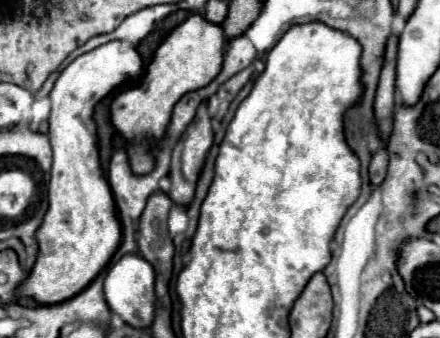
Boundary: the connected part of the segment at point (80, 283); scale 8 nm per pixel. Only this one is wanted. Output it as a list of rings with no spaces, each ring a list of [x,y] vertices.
[[[112,40],[108,44],[102,44],[100,48],[94,48],[92,52],[86,52],[78,56],[74,62],[70,62],[58,76],[52,92],[50,92],[50,118],[48,118],[48,138],[54,154],[52,164],[52,180],[48,190],[48,212],[44,216],[42,226],[38,228],[38,260],[32,268],[32,274],[20,284],[18,294],[20,296],[32,296],[40,304],[58,304],[64,302],[78,292],[82,292],[98,274],[100,270],[110,262],[112,254],[116,252],[120,240],[122,240],[122,228],[120,220],[116,216],[116,204],[112,190],[108,186],[108,180],[104,176],[104,170],[100,166],[100,150],[98,150],[98,130],[94,122],[94,108],[102,98],[106,98],[112,90],[122,86],[130,78],[138,78],[142,74],[142,56],[136,48],[122,48],[120,40]]]

